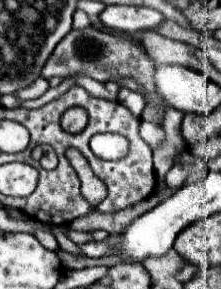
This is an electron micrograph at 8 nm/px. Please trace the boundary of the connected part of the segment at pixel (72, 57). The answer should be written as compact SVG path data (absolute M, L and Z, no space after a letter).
M88 26L82 30L72 30L70 36L62 38L62 44L58 44L58 48L54 48L50 60L46 62L46 68L42 70L42 76L48 80L52 76L68 78L74 74L90 76L100 82L116 80L116 76L132 76L146 88L152 102L162 104L162 100L158 100L158 96L154 94L154 80L152 80L154 60L148 56L148 52L142 48L142 44L138 40L134 40L134 36L114 36L110 32L102 32L94 26Z

